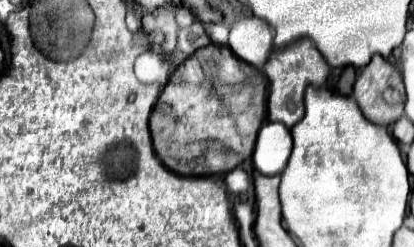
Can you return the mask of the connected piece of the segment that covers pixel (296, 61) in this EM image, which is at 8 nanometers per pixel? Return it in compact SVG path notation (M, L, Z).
M299 39L285 49L275 49L261 71L269 79L269 99L267 99L269 115L267 115L267 119L271 123L275 123L275 121L283 123L287 129L291 129L293 123L297 123L297 119L301 119L301 115L305 111L303 109L305 87L307 85L321 87L321 85L325 85L325 81L329 77L329 67L323 61L323 55L317 51L317 47L313 45L311 39Z

